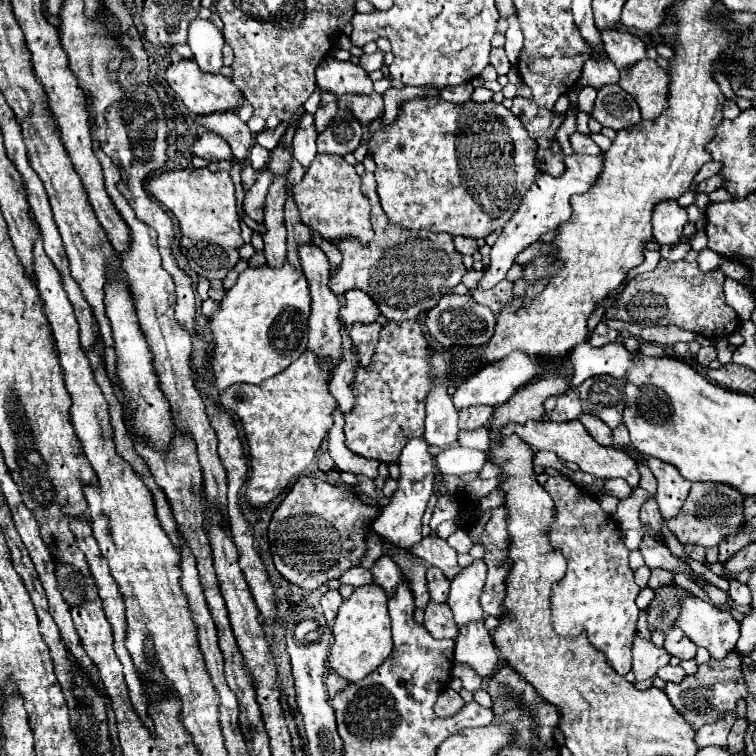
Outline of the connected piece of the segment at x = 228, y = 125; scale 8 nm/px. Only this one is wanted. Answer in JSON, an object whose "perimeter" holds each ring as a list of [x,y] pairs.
{"perimeter":[[[215,112],[211,116],[203,116],[197,118],[197,124],[205,126],[207,130],[219,134],[221,138],[225,138],[235,154],[235,158],[245,164],[247,162],[247,154],[253,146],[253,134],[247,128],[247,124],[243,124],[239,120],[237,114],[233,112]]]}

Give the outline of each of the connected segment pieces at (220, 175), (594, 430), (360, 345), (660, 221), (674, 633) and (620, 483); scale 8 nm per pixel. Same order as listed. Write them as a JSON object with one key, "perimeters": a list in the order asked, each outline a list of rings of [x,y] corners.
{"perimeters":[[[[209,168],[201,170],[171,170],[163,172],[159,176],[153,176],[149,182],[149,192],[167,206],[173,216],[179,220],[181,226],[181,252],[187,256],[191,270],[195,270],[201,278],[207,280],[223,280],[227,272],[237,264],[239,260],[239,248],[243,246],[241,230],[239,230],[239,214],[235,206],[235,188],[231,182],[231,176],[227,170],[211,172]]],[[[585,414],[585,416],[579,416],[577,418],[585,428],[587,432],[593,436],[595,442],[599,442],[601,446],[611,446],[611,430],[605,422],[601,422],[597,416],[593,414]]],[[[377,322],[349,326],[349,336],[353,340],[361,366],[367,366],[371,362],[371,356],[375,352],[377,340],[379,340],[379,332],[381,332],[381,324],[377,324]]],[[[675,200],[661,202],[653,210],[653,238],[659,246],[677,246],[683,238],[687,212]]],[[[671,628],[665,636],[665,650],[671,656],[677,656],[681,660],[689,660],[689,658],[695,658],[697,646],[679,628]]],[[[613,478],[613,480],[607,480],[605,486],[603,486],[603,492],[609,494],[609,496],[615,496],[615,498],[627,498],[631,494],[629,490],[629,484],[625,484],[625,480],[621,478]]]]}

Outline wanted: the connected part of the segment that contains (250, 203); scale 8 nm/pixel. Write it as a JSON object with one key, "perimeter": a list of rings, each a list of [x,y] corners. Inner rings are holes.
{"perimeter":[[[263,170],[257,178],[257,182],[251,186],[251,190],[245,194],[245,202],[243,202],[243,210],[249,218],[253,218],[255,222],[263,222],[263,212],[265,212],[265,198],[269,194],[269,186],[273,184],[275,176],[271,170]]]}

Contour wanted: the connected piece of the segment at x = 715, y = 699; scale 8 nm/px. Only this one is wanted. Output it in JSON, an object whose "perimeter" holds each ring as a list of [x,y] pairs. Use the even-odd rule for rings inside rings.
{"perimeter":[[[733,650],[723,660],[711,658],[709,662],[699,666],[697,674],[685,676],[685,680],[681,680],[681,684],[667,682],[665,694],[669,696],[669,700],[677,708],[677,712],[681,712],[681,716],[685,716],[685,722],[695,730],[699,730],[705,724],[713,724],[713,720],[719,720],[721,716],[725,716],[725,712],[733,712],[733,716],[737,716],[737,702],[747,698],[747,682],[743,678],[741,656]]]}

